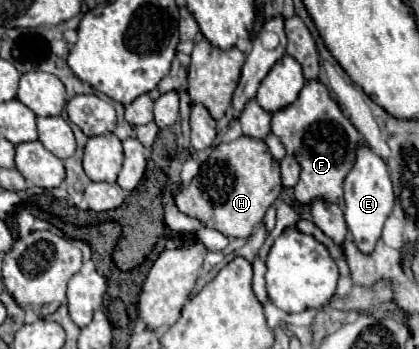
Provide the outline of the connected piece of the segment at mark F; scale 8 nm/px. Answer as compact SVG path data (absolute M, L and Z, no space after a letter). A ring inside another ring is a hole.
M308 80L300 98L272 116L272 134L282 140L286 154L300 164L300 180L294 186L296 202L310 206L314 200L324 200L344 206L342 184L356 162L360 132L344 116L330 90L320 80Z

